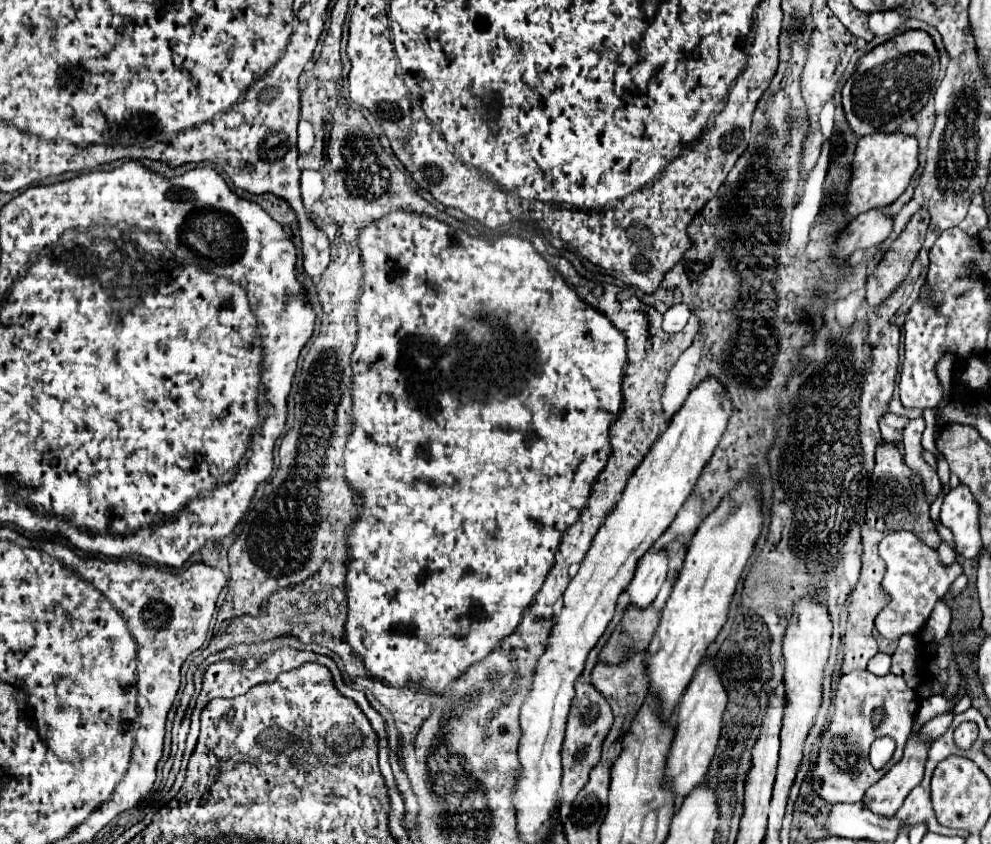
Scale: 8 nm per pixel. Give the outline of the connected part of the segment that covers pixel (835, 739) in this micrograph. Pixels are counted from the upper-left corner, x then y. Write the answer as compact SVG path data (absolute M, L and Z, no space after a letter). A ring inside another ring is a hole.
M853 670L839 678L833 694L833 706L835 710L831 722L821 734L817 764L809 772L811 788L819 798L829 804L859 802L865 790L871 784L879 782L879 778L883 778L891 770L891 766L903 758L903 748L911 734L913 718L919 708L919 696L905 684L903 678L895 674L875 676L869 670ZM877 708L883 710L883 720L879 726L873 726L873 712ZM881 736L893 738L897 742L897 750L881 770L875 770L869 764L869 746Z

